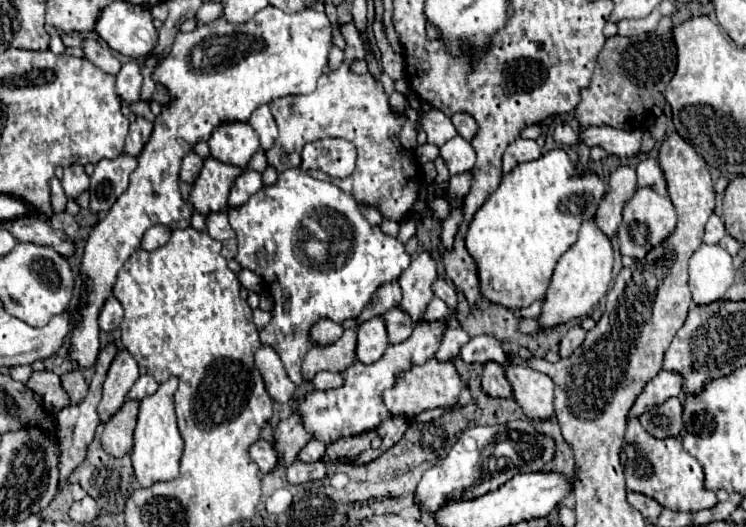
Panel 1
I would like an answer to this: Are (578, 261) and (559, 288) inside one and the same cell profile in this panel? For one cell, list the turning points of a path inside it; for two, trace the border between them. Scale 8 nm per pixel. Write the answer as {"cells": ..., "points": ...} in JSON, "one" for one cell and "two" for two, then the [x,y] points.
{"cells":"one","points":[[576,276]]}

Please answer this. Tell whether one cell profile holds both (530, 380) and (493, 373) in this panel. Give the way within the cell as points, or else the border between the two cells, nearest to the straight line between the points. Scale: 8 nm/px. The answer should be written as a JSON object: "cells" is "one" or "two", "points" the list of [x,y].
{"cells":"two","points":[[503,366],[504,373],[506,374],[506,377],[508,378],[510,385],[512,386],[513,398]]}

